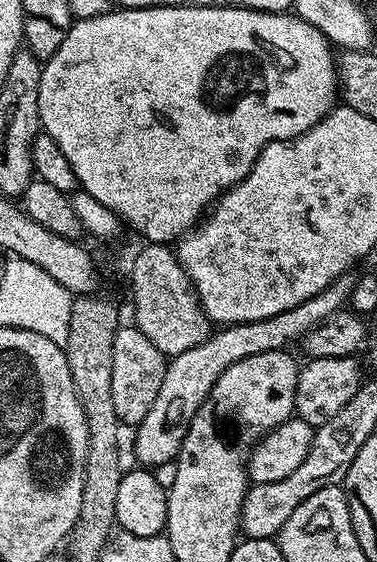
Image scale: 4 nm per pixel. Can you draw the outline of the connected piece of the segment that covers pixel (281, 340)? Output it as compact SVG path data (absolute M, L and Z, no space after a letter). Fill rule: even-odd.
M348 272L335 279L319 294L313 295L297 307L272 315L255 323L226 325L210 333L199 346L172 357L165 367L163 383L159 386L158 397L151 404L143 422L136 425L135 456L147 468L158 468L172 463L181 449L183 438L198 413L199 406L209 397L212 386L225 369L245 357L257 353L282 351L289 343L296 343L313 328L325 322L331 314L340 311L349 301L353 292L356 275Z

